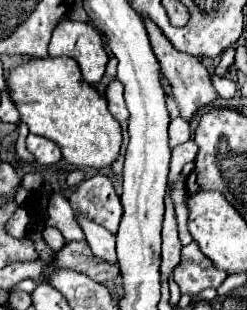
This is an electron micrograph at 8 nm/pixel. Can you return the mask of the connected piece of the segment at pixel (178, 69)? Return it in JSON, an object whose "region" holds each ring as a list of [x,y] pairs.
{"region":[[[144,16],[144,24],[146,24],[146,30],[148,30],[148,34],[150,34],[150,44],[152,44],[152,50],[154,50],[156,58],[158,58],[158,62],[160,62],[162,74],[164,74],[164,78],[168,80],[168,84],[172,86],[172,98],[176,100],[176,104],[178,104],[178,108],[180,108],[180,116],[182,116],[184,120],[190,120],[192,114],[194,114],[200,106],[206,106],[206,104],[214,102],[216,96],[218,96],[216,90],[214,90],[214,86],[212,86],[212,82],[210,82],[210,74],[208,74],[208,70],[204,68],[204,64],[198,62],[194,56],[178,52],[178,50],[170,44],[170,40],[162,34],[162,30],[158,30],[158,26],[156,26],[150,18]]]}

